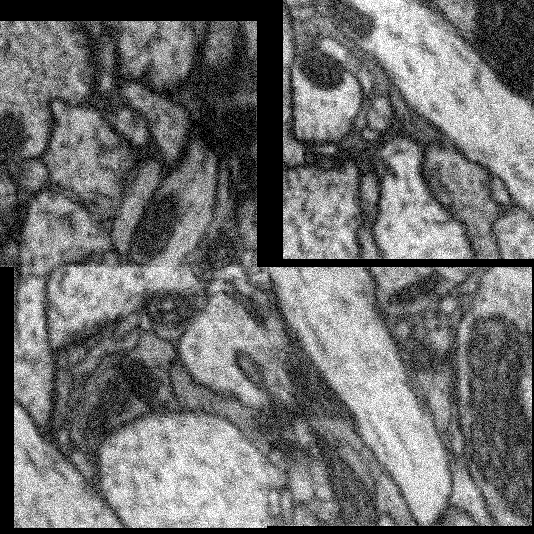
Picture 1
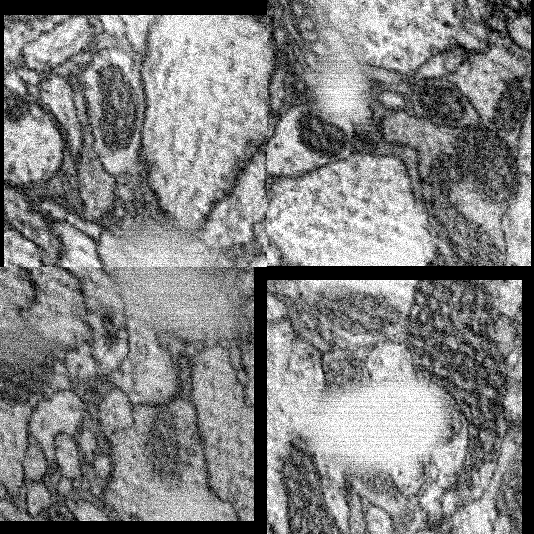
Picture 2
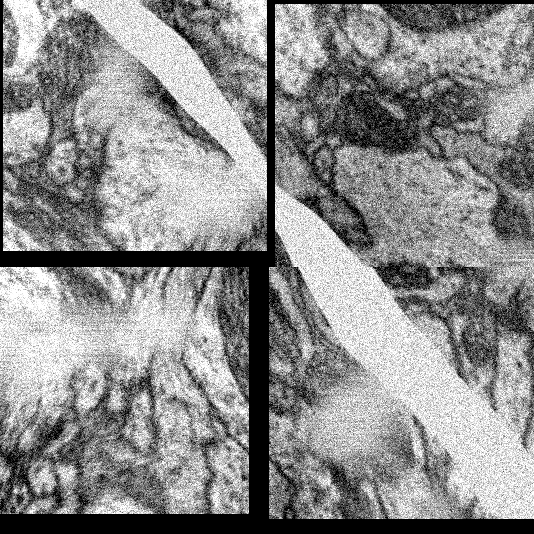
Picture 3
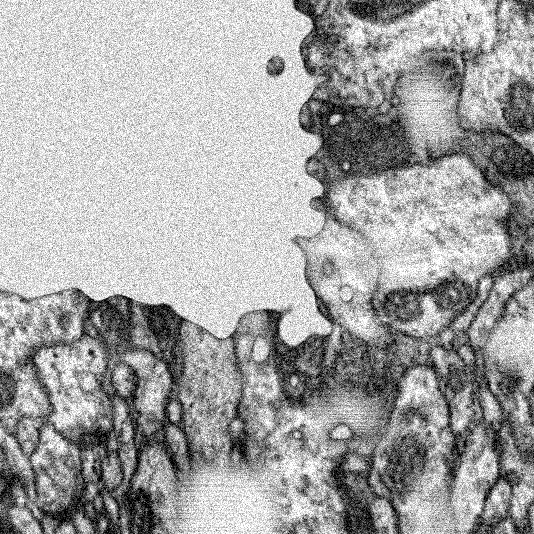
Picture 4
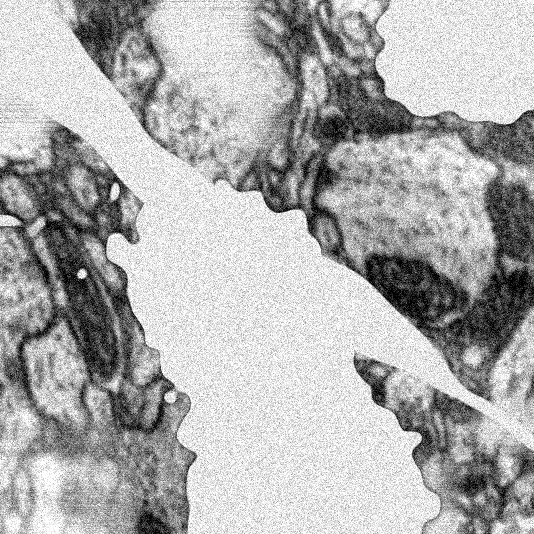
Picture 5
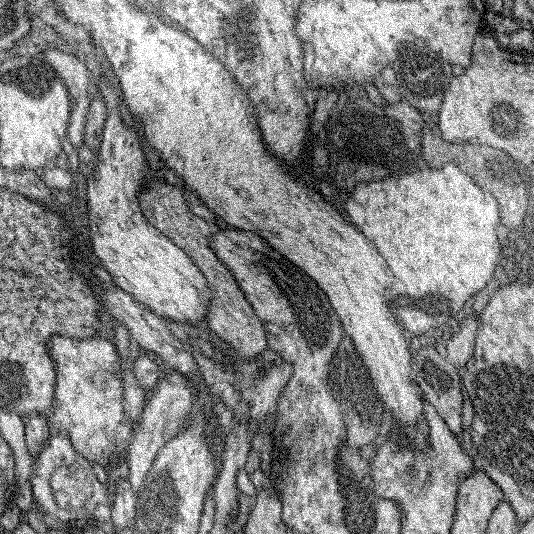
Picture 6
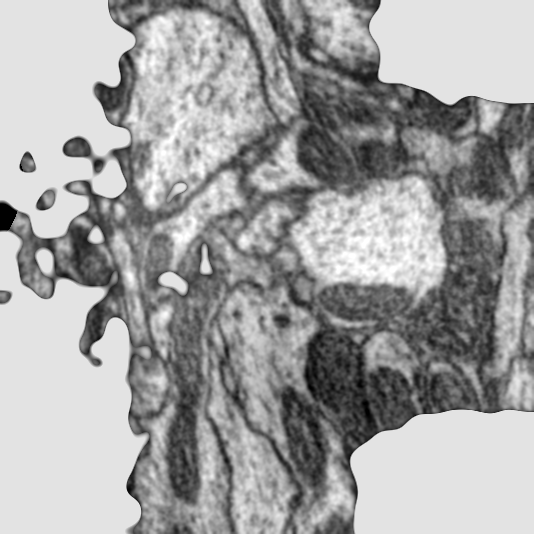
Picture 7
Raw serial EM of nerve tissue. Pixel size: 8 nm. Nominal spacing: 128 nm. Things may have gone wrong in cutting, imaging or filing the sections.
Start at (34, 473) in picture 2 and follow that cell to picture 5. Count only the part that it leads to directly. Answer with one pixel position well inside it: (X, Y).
(23, 488)

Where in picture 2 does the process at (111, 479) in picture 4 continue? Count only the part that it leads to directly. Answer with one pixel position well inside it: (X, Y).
(115, 411)

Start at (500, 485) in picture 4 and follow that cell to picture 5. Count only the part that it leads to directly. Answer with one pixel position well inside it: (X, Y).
(510, 458)

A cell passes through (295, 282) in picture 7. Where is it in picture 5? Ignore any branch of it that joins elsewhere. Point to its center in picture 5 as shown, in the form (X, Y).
(325, 232)

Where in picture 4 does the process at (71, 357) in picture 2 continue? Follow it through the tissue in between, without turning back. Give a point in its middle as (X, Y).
(124, 380)

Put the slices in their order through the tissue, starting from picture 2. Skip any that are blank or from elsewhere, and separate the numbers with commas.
2, 7, 5, 3, 4, 6, 1

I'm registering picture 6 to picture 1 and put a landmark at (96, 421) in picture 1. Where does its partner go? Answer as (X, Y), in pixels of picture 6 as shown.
(360, 184)

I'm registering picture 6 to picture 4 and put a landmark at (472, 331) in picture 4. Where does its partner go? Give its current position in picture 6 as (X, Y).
(455, 348)

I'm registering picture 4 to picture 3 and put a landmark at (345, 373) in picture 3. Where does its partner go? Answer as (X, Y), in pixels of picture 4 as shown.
(375, 366)

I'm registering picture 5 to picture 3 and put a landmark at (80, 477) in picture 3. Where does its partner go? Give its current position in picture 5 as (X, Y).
(131, 486)

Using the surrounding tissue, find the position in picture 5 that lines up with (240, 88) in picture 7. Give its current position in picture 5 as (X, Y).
(270, 72)

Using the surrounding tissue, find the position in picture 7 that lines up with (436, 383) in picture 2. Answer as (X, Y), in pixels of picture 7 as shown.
(438, 366)

